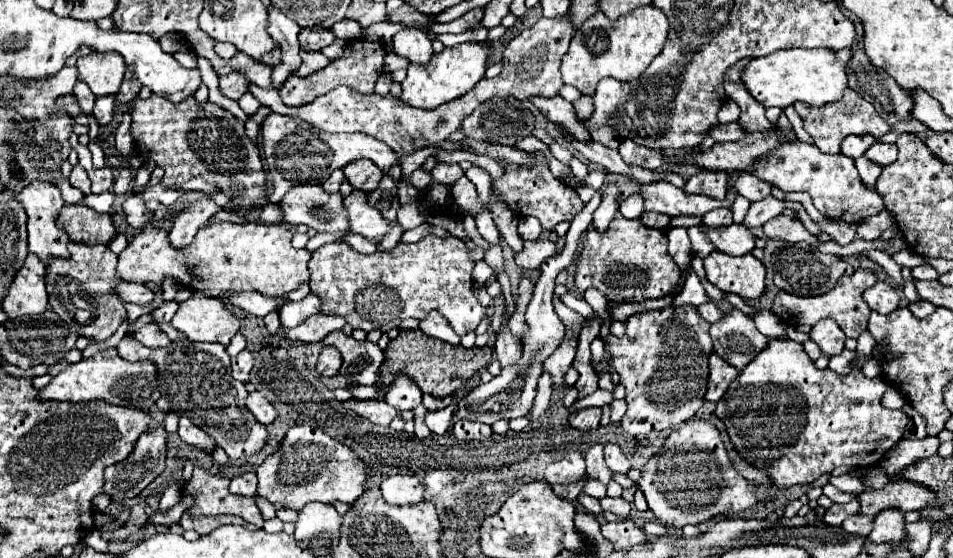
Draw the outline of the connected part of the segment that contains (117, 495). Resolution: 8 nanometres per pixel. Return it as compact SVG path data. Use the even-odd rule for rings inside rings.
M158 426L150 432L144 432L134 450L130 452L130 456L118 464L112 464L106 468L106 484L104 484L104 494L108 494L112 500L120 502L126 498L134 498L138 496L154 478L158 478L158 474L166 468L166 438L168 432L164 430L164 426Z

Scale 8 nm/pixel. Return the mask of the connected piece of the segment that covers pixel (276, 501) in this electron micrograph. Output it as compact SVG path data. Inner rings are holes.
M294 426L288 430L280 450L264 460L256 470L258 496L280 508L292 508L300 512L308 502L348 502L352 504L368 482L368 468L356 458L356 454L344 444L336 442L328 434L310 426Z

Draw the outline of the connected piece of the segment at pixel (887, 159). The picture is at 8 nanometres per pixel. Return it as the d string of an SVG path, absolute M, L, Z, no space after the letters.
M872 144L866 154L864 154L868 160L872 160L874 164L880 164L880 166L888 166L896 160L898 156L898 150L896 150L896 144Z

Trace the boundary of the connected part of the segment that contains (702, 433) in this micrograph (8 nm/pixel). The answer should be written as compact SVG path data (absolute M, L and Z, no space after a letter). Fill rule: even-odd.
M696 420L674 430L666 444L674 444L674 454L658 454L648 460L640 488L654 516L670 528L684 528L686 524L700 524L716 514L742 512L756 504L754 486L744 480L728 460L720 432L714 424Z

